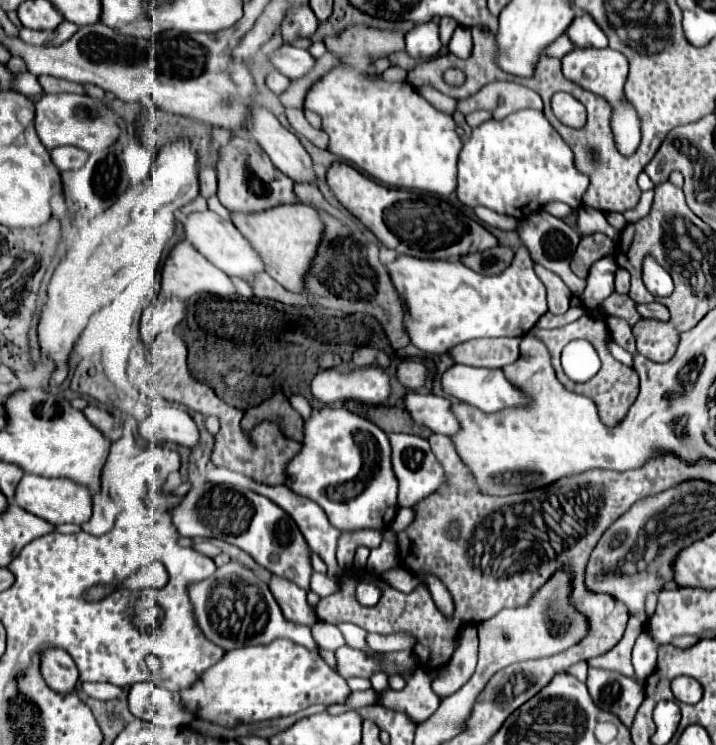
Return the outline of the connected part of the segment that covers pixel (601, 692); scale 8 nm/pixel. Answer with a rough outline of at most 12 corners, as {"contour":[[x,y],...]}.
{"contour":[[588,670],[594,704],[632,728],[644,690],[610,670]]}

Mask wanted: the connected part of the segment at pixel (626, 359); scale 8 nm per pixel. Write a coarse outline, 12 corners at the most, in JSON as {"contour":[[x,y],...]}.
{"contour":[[610,340],[610,352],[616,360],[629,367],[634,360],[626,350]]}

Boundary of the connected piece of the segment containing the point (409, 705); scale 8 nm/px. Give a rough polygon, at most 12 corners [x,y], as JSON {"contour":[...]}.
{"contour":[[418,667],[401,691],[386,690],[380,704],[406,710],[417,723],[439,708],[430,684],[437,671]]}

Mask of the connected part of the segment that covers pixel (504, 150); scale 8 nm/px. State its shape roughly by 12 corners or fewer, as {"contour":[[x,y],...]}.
{"contour":[[540,110],[464,140],[456,194],[526,218],[590,180]]}

